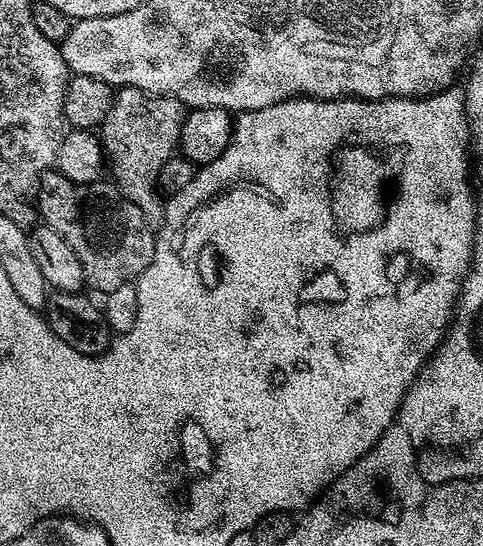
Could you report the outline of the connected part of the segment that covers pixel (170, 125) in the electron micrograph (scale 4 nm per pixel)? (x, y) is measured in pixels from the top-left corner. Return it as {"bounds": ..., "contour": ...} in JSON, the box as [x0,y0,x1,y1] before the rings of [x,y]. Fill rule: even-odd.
{"bounds":[99,86,185,228],"contour":[[[123,86],[114,93],[111,108],[99,127],[107,170],[113,173],[112,181],[116,189],[121,197],[139,208],[145,221],[153,228],[160,227],[165,221],[166,203],[157,188],[159,168],[163,168],[163,164],[168,158],[174,157],[178,149],[185,115],[183,103],[178,98],[151,94],[134,86]]]}

